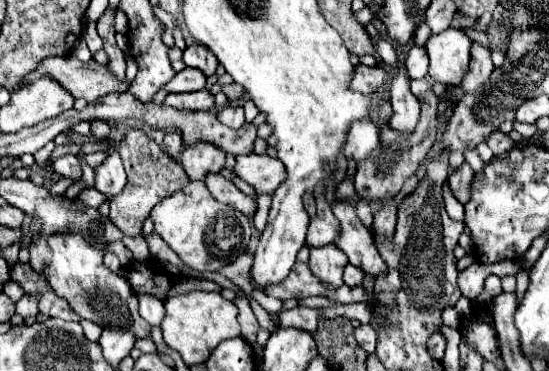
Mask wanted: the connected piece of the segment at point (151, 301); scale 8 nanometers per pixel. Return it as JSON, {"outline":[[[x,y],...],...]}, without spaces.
{"outline":[[[138,296],[138,302],[140,302],[140,316],[148,324],[158,326],[164,318],[164,302],[156,296]]]}

